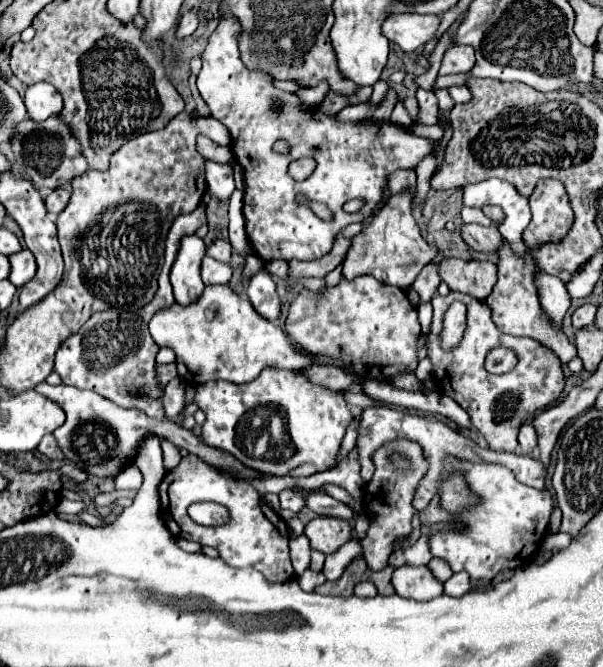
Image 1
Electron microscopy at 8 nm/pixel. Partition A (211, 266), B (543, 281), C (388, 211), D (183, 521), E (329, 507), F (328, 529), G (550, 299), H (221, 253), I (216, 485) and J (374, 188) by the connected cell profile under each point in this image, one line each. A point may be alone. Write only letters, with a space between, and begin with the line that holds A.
A
B G
C
D I
E
F
H
J

